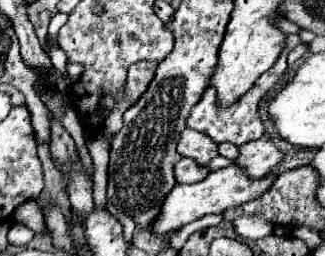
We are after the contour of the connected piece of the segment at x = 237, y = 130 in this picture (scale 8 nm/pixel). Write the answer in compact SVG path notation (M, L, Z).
M288 35L288 37L286 37L286 47L284 47L282 55L278 57L278 63L274 63L274 67L270 67L262 77L258 77L258 81L252 85L252 89L250 89L246 95L242 95L242 99L238 99L238 103L232 103L230 107L218 107L218 93L214 91L214 87L208 87L206 93L202 95L200 103L194 105L194 109L192 109L190 117L188 117L186 127L210 135L216 143L230 141L230 143L234 143L234 145L244 145L244 143L248 143L248 141L258 139L258 137L264 133L264 129L266 129L266 125L264 125L264 121L260 119L260 113L258 113L258 103L260 103L260 101L264 99L264 95L266 95L272 87L276 87L276 83L286 75L286 71L288 71L286 57L288 57L288 53L290 53L296 45L300 45L300 35Z

